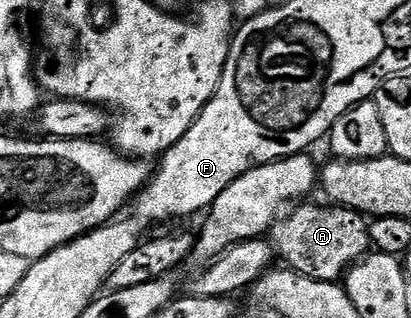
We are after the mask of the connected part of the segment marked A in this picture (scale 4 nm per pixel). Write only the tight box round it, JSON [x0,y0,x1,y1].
[271,203,370,281]

